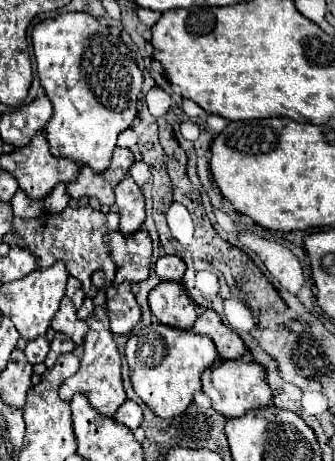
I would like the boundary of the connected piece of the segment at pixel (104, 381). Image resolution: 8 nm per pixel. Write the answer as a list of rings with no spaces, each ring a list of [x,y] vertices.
[[[95,305],[93,313],[87,317],[87,325],[89,331],[85,333],[85,341],[83,341],[83,357],[81,357],[81,367],[79,371],[65,379],[59,387],[59,397],[65,401],[71,401],[71,397],[75,393],[83,393],[89,397],[91,405],[103,413],[113,417],[113,413],[119,409],[119,405],[127,399],[125,389],[123,389],[123,377],[121,377],[121,355],[117,349],[117,343],[113,339],[113,333],[109,329],[109,317],[107,317],[107,309],[103,305]]]

